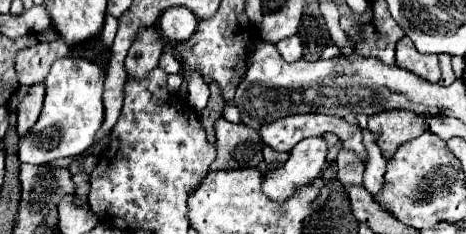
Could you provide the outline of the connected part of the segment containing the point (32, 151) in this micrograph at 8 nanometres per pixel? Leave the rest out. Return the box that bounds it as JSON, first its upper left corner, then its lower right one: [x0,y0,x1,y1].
[19,57,105,165]

